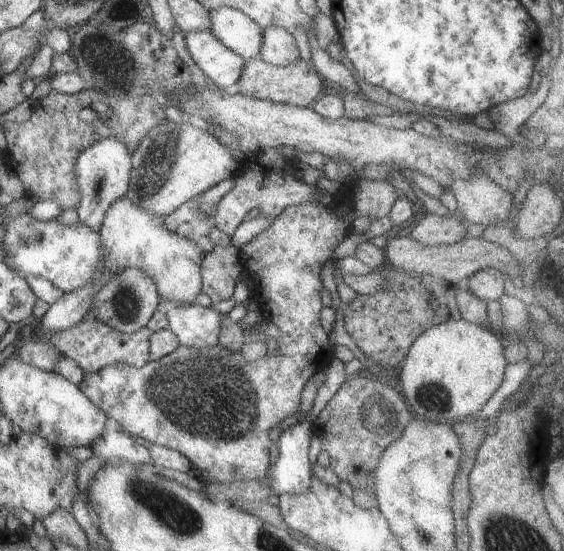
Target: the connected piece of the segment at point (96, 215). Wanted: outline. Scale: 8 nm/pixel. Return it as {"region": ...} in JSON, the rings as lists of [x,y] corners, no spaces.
{"region":[[[103,138],[97,144],[89,146],[77,156],[75,172],[82,194],[81,204],[77,207],[79,220],[91,230],[99,232],[107,210],[127,194],[133,168],[132,154],[129,148],[117,138]]]}

